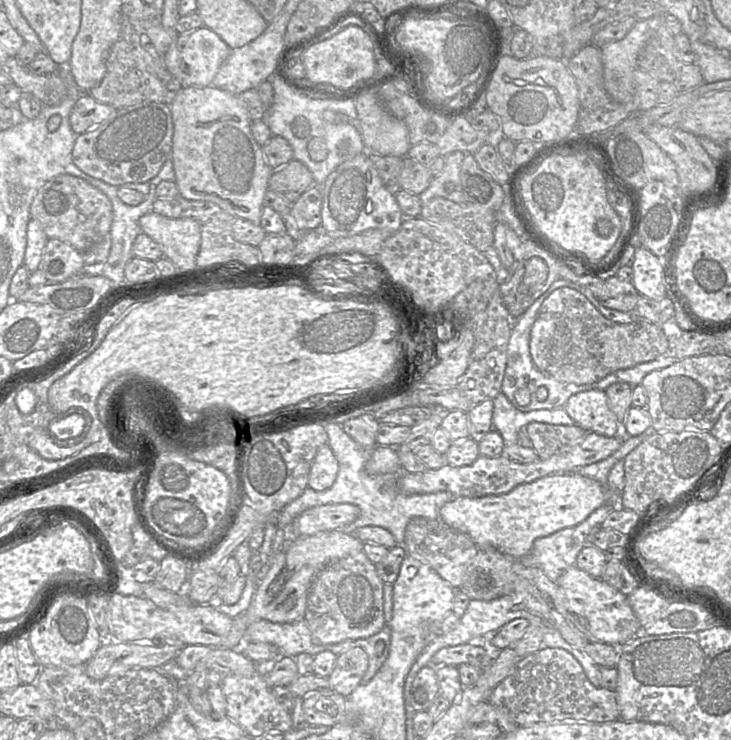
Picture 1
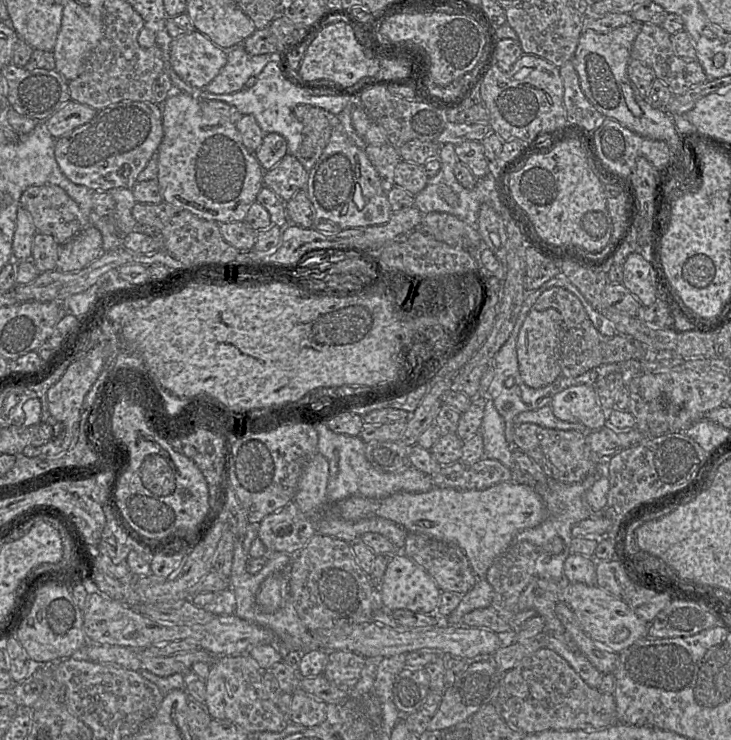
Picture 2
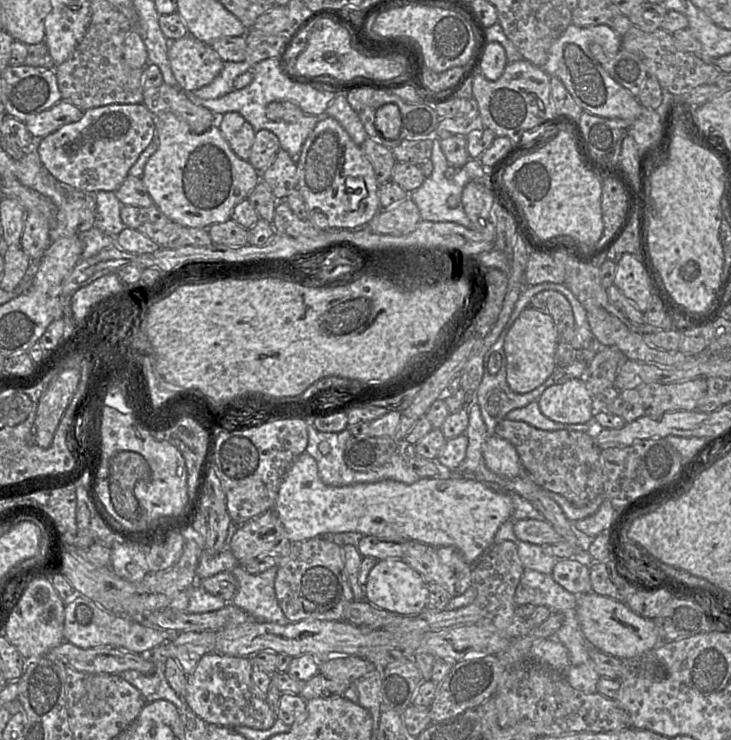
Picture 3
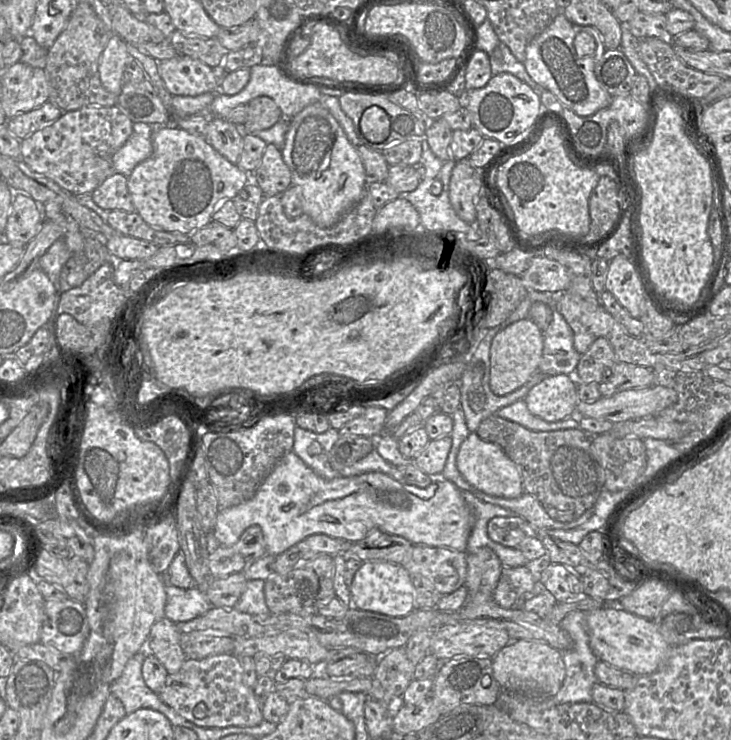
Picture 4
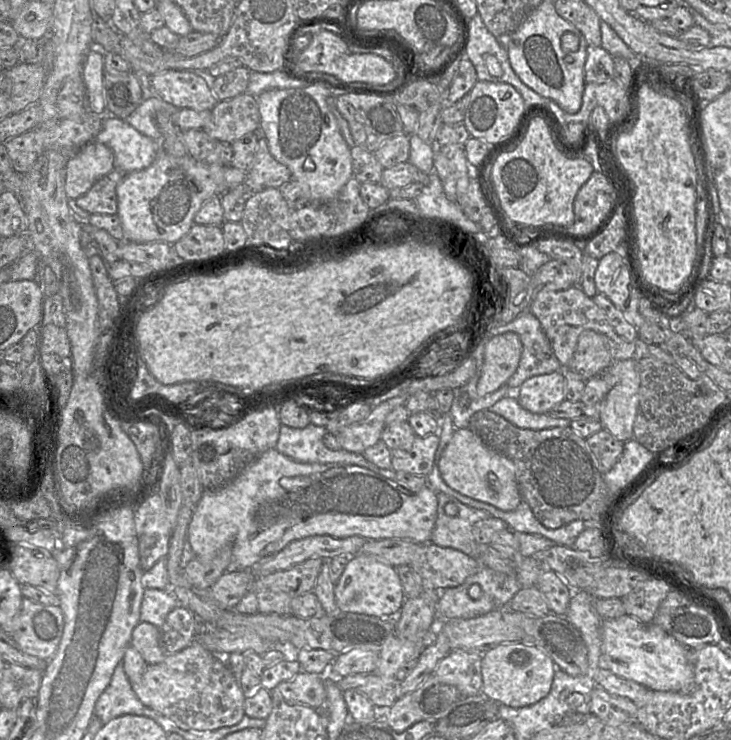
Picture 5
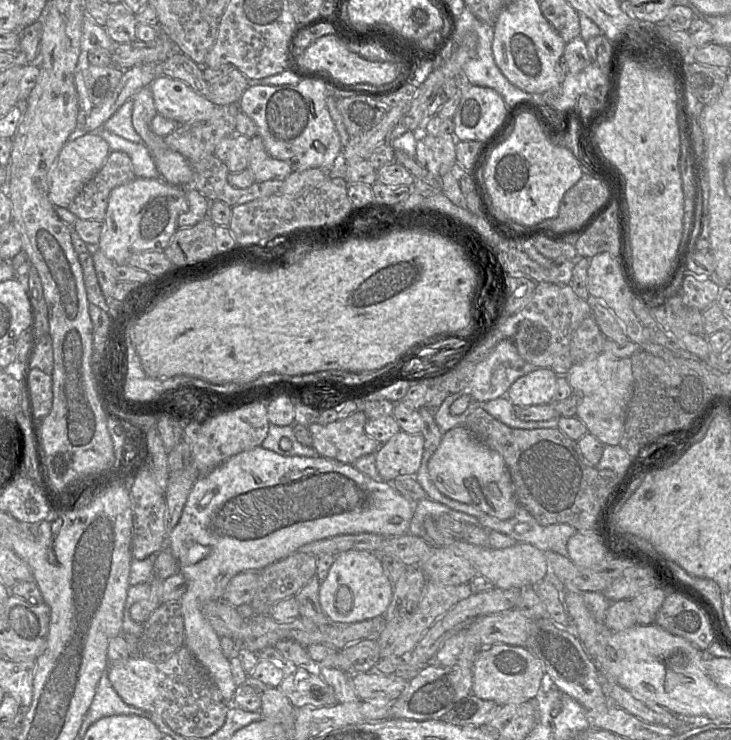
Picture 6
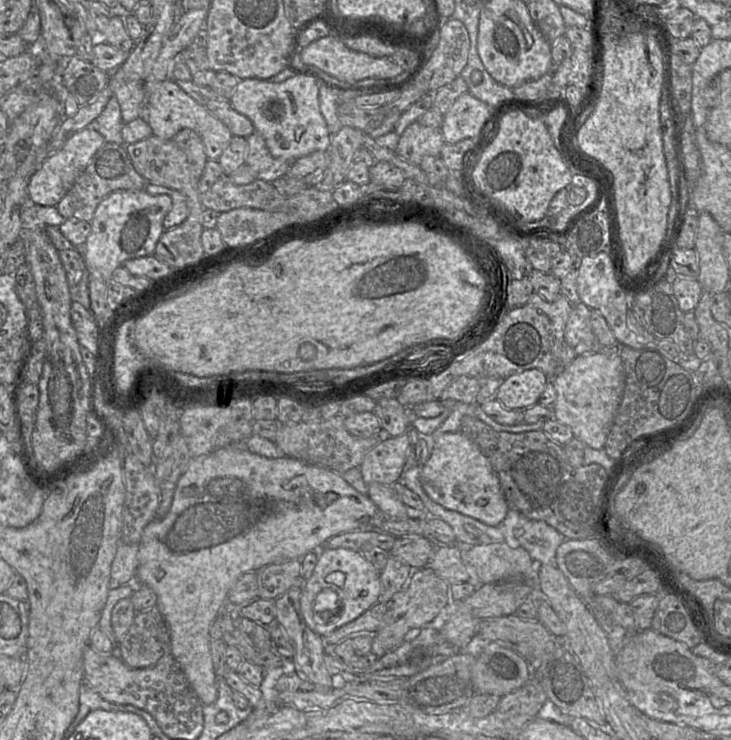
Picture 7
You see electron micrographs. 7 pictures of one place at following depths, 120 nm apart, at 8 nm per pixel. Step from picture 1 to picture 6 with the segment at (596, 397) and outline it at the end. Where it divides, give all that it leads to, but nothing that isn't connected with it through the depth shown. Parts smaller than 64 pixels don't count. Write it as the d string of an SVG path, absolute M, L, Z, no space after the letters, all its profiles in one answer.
M536 368L515 380L506 397L514 406L550 404L555 395L557 378L549 368Z

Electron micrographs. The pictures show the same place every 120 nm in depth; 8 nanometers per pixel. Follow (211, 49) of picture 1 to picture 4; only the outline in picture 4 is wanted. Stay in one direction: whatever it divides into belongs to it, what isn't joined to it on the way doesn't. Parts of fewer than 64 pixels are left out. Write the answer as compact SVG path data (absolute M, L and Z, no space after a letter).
M184 55L158 62L158 73L172 96L197 96L218 92L218 71L200 60Z

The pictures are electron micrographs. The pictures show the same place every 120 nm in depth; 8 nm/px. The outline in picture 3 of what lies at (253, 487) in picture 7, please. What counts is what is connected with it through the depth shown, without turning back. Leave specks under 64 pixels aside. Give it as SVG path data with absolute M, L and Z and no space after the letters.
M304 452L284 476L273 510L277 513L292 544L324 534L357 532L363 536L376 536L381 540L395 543L418 541L434 547L454 547L462 553L469 565L473 565L494 543L495 534L500 526L511 519L514 512L512 494L516 493L495 491L474 477L453 475L447 478L420 478L413 484L383 480L332 487L322 482L316 460Z

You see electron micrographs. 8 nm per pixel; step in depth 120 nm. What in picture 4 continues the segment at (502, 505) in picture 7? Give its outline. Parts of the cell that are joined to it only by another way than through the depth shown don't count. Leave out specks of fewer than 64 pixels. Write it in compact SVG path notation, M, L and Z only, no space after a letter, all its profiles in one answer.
M470 432L461 444L456 466L466 482L485 494L511 499L524 493L519 467L499 445L482 440L476 432Z

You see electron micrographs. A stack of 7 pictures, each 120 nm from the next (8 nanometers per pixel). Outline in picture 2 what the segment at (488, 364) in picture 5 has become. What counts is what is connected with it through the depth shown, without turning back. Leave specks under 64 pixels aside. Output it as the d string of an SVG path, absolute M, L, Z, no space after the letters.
M554 309L528 313L517 338L516 351L519 374L523 383L533 389L539 389L553 383L561 376L559 365L559 343L562 332L562 316Z

